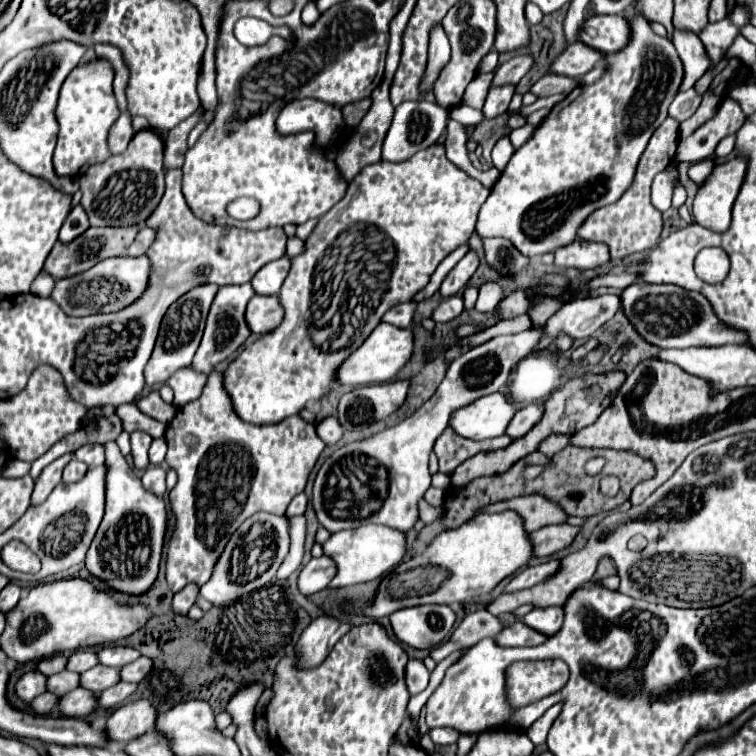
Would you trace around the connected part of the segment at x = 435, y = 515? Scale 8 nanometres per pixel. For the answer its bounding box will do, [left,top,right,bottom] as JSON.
[419,500,443,524]

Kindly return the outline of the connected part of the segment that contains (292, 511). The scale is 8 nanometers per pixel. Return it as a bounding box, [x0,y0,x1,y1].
[287,492,307,516]

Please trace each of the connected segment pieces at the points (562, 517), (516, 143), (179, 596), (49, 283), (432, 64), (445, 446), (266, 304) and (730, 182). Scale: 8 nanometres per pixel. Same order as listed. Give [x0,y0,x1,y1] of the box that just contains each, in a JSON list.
[[475,494,569,532],[509,124,535,150],[173,584,199,614],[31,272,55,296],[419,28,451,90],[433,428,513,474],[247,296,285,334],[693,160,745,232]]

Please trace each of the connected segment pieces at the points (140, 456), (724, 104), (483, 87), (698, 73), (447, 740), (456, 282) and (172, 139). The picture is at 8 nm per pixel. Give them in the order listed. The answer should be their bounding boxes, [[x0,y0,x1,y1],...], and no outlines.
[[131,432,153,468],[675,94,745,162],[463,74,493,110],[673,32,709,92],[429,728,459,746],[439,252,479,298],[165,108,203,170]]

